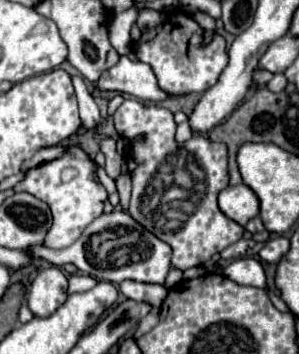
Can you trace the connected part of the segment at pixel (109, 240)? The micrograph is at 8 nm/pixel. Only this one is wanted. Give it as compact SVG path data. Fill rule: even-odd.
M113 210L111 214L99 216L93 224L89 224L89 228L85 228L77 242L65 250L33 246L31 252L37 252L37 256L57 266L73 262L81 272L113 284L119 284L123 280L165 284L167 272L171 268L171 246L153 236L123 210Z

